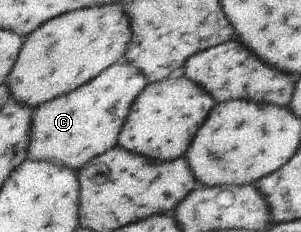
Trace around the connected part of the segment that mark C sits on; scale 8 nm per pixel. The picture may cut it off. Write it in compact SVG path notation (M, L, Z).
M124 60L81 89L38 107L33 114L28 159L41 162L53 160L80 170L95 157L111 151L119 145L119 135L124 131L129 114L149 84L151 80L137 64Z

